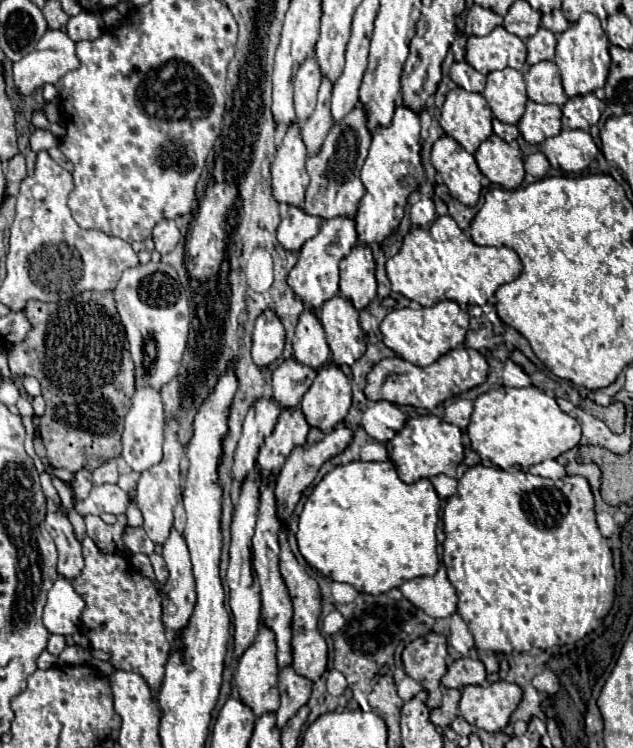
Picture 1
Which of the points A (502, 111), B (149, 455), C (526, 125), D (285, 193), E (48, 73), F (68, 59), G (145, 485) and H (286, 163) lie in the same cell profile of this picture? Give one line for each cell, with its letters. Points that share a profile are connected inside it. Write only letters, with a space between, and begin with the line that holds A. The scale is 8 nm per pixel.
A
B
C
D H
E F
G

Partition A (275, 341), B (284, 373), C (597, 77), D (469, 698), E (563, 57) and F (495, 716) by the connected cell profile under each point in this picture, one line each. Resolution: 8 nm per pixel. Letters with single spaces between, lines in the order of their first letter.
A
B
C E
D F

